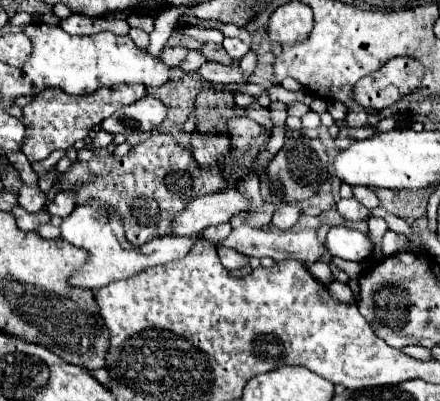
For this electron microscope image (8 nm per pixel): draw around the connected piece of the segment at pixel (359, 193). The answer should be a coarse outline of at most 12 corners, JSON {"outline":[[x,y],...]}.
{"outline":[[358,185],[352,187],[354,199],[366,209],[380,205],[374,191]]}

